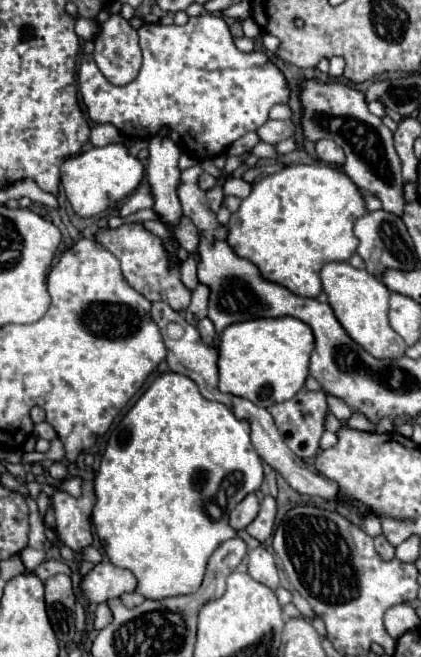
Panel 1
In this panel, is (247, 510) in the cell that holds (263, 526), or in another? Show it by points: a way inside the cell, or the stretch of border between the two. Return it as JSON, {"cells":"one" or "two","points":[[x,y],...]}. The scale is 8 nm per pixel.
{"cells":"two","points":[[246,531],[247,526],[249,526],[249,524],[253,522],[253,520],[257,517],[257,514],[259,513],[260,498]]}

